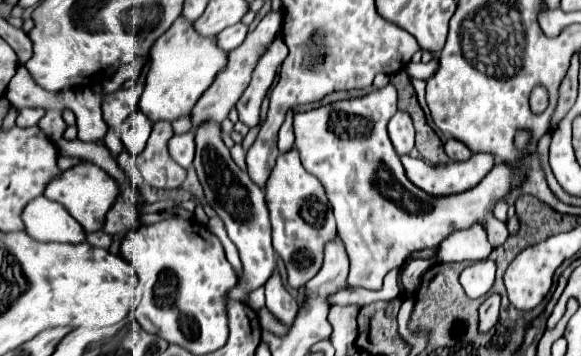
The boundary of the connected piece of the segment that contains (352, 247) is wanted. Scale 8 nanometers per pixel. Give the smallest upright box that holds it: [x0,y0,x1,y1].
[293,84,523,290]

